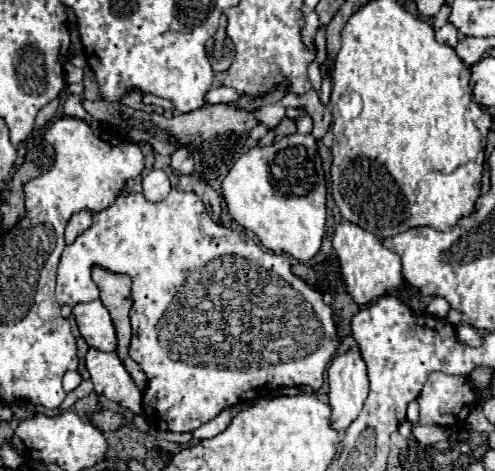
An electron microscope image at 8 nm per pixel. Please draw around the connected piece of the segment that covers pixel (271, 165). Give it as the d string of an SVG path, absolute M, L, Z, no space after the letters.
M294 133L276 141L274 145L246 151L222 181L222 195L232 219L240 227L252 231L266 249L274 253L286 253L298 261L306 261L318 253L326 223L326 183L318 145L312 135Z

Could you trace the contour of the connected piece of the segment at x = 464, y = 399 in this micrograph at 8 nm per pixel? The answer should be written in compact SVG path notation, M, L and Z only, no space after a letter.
M430 373L418 397L420 423L460 429L472 409L474 389L468 377Z

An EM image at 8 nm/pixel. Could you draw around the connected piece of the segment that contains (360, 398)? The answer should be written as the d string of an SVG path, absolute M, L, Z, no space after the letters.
M350 349L344 355L336 355L328 367L330 383L330 427L344 431L360 415L368 395L366 365L358 349Z

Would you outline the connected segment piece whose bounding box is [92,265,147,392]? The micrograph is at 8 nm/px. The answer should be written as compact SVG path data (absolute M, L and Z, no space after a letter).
M100 265L92 267L92 279L100 289L100 301L110 311L110 317L112 317L114 327L116 327L116 335L118 335L116 353L120 355L120 359L124 361L124 367L143 392L146 388L147 377L140 365L134 362L128 353L132 339L132 325L130 325L130 309L132 309L130 287L132 287L132 279L128 275L106 271Z

